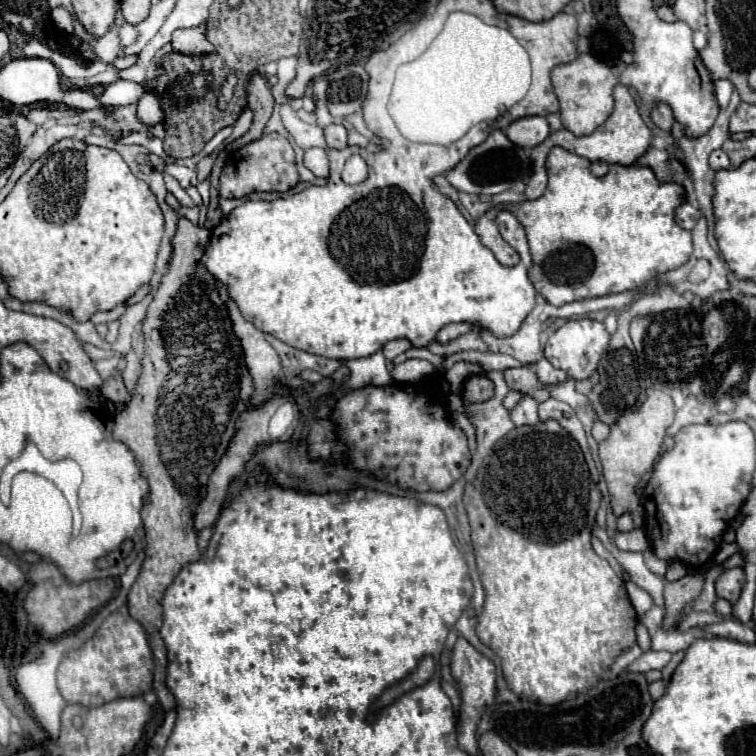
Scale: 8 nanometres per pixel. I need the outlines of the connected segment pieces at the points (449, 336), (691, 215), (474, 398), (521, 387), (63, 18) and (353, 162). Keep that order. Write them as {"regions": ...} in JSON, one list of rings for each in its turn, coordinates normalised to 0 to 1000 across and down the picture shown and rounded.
{"regions":[[[[619,426],[593,429],[593,431],[587,431],[587,434],[579,439],[577,450],[579,450],[579,452],[595,452],[595,450],[601,450],[601,447],[606,447],[606,444],[611,444],[611,442],[616,442],[616,439],[622,439],[622,437],[627,437],[627,431],[619,429]]],[[[905,267],[905,270],[894,278],[894,283],[892,283],[892,291],[894,291],[897,299],[905,302],[905,304],[915,304],[923,288],[926,288],[926,278],[918,275],[918,272],[910,270],[910,267]]],[[[624,495],[622,500],[614,503],[614,511],[611,511],[614,537],[624,532],[643,532],[651,524],[653,524],[653,508],[643,495]]],[[[701,484],[675,487],[667,492],[667,500],[669,500],[675,516],[685,516],[696,524],[704,524],[712,532],[720,532],[728,526],[728,516],[712,505],[712,497]]],[[[77,8],[77,11],[71,11],[71,13],[66,16],[66,21],[69,21],[69,26],[74,29],[77,37],[82,37],[82,40],[90,42],[90,45],[98,42],[98,40],[95,40],[95,19],[93,19],[87,11]]],[[[466,204],[458,212],[458,220],[452,225],[452,238],[458,243],[476,243],[484,238],[484,230],[487,230],[487,220],[484,220],[481,209],[476,204]]]]}

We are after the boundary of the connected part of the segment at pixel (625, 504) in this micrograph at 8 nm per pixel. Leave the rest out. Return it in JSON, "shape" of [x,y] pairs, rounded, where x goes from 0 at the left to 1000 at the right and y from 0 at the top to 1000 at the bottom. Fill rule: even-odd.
{"shape":[[[854,516],[854,529],[847,540],[825,545],[815,561],[807,566],[807,577],[802,585],[794,585],[794,608],[796,608],[796,624],[807,648],[807,664],[810,677],[815,683],[836,680],[839,696],[852,696],[852,672],[847,667],[847,659],[841,656],[841,640],[849,635],[854,624],[862,622],[868,608],[876,601],[876,587],[881,579],[881,566],[892,558],[892,534],[889,526],[878,519]]]}

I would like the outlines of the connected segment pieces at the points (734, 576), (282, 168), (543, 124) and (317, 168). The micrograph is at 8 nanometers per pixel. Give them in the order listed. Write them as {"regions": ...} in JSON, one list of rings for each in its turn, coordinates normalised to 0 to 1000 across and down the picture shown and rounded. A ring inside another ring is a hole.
{"regions":[[[[981,751],[958,754],[952,759],[952,765],[947,767],[947,788],[963,794],[971,802],[976,796],[981,772],[984,772],[984,757],[981,757]]],[[[349,177],[344,185],[312,198],[291,230],[294,262],[323,262],[333,254],[381,254],[394,243],[394,225],[384,188],[370,177]]],[[[698,153],[698,156],[685,156],[680,159],[667,177],[675,183],[675,188],[680,188],[683,193],[690,196],[706,196],[714,188],[720,188],[728,177],[725,161],[717,153]]],[[[410,196],[402,201],[402,220],[421,235],[434,235],[434,204],[426,196]]]]}

